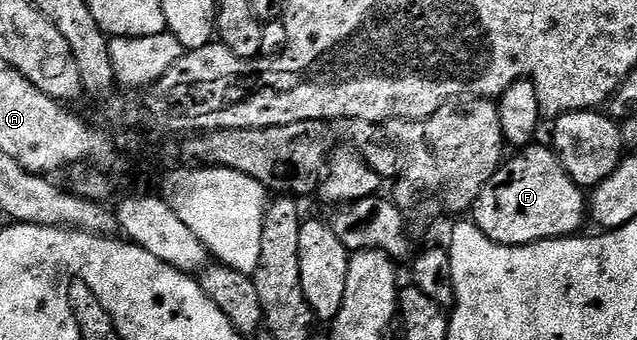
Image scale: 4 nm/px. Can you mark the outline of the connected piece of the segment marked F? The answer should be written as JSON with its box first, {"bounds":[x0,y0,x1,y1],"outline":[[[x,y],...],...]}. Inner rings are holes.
{"bounds":[473,143,589,245],"outline":[[[540,143],[524,148],[515,158],[500,165],[481,191],[473,206],[473,220],[486,237],[502,245],[534,245],[537,241],[553,241],[556,237],[578,234],[583,220],[589,217],[589,201],[584,190],[567,174],[554,148]]]}

